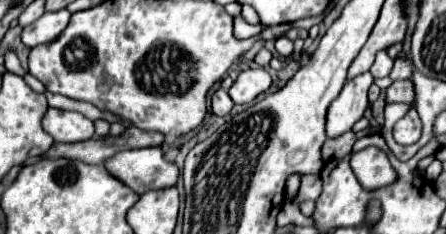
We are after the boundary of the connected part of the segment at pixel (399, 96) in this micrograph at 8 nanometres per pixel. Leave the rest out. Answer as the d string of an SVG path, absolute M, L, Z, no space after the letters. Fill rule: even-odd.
M395 81L387 89L387 103L411 103L413 101L413 83L407 81Z

